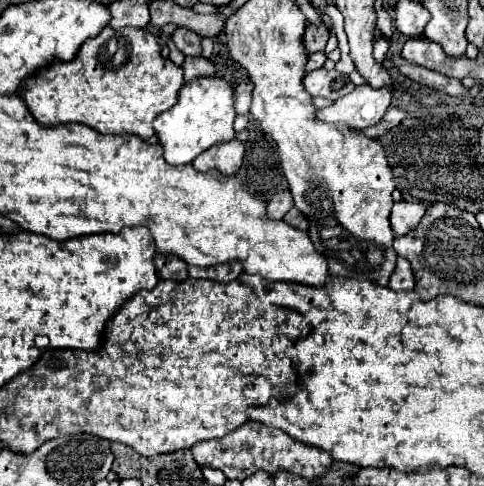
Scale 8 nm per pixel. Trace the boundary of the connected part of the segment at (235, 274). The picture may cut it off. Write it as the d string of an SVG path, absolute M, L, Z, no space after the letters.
M226 263L226 265L218 265L218 267L206 267L206 269L192 265L188 271L190 271L190 277L194 277L194 279L212 279L212 281L220 281L220 283L230 283L240 277L242 265Z

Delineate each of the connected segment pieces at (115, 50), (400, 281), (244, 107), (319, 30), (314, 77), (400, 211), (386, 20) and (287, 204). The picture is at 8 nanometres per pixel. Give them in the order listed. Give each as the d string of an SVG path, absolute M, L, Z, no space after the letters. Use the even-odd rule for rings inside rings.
M102 29L102 33L94 39L88 39L76 59L62 63L54 61L52 67L32 75L24 83L22 99L26 101L28 109L32 111L34 119L44 127L56 127L62 123L82 123L88 125L104 135L138 135L142 139L148 139L154 135L152 121L162 111L170 109L178 101L178 91L184 85L184 71L182 67L176 67L170 59L164 59L160 55L160 45L156 37L148 29Z
M398 257L396 269L390 277L390 285L392 291L412 291L414 289L414 275L412 275L412 267L404 257Z
M240 83L234 87L234 111L238 115L246 115L250 109L250 99L252 99L252 83Z
M322 23L322 25L308 25L306 27L306 35L304 35L304 45L306 45L308 53L322 51L326 47L328 35L330 35L330 27L326 23Z
M316 69L306 73L304 87L312 97L326 97L330 101L336 101L344 95L348 95L356 85L350 81L348 75L338 73L336 69Z
M396 201L390 213L390 225L392 225L394 235L398 237L412 231L420 223L424 213L426 213L426 205L420 201L412 201L412 203Z
M380 1L374 2L374 9L377 14L377 27L384 35L390 37L393 34L392 19L387 11L382 8Z
M284 189L284 191L276 193L276 195L270 199L270 203L268 203L268 217L270 217L270 219L282 219L292 205L294 205L292 195L290 195L288 189Z

